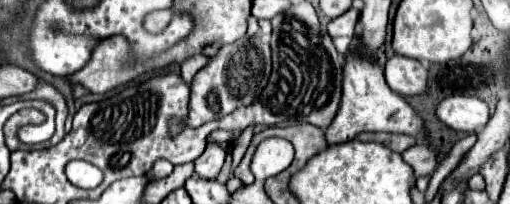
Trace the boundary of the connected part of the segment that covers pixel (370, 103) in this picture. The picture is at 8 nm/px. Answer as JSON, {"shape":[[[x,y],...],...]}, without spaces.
{"shape":[[[350,49],[346,51],[346,63],[344,63],[340,109],[332,125],[324,133],[326,133],[326,141],[332,145],[332,143],[346,143],[362,131],[404,133],[404,135],[416,137],[418,143],[424,143],[424,127],[422,127],[422,119],[418,117],[418,113],[398,93],[394,93],[386,85],[384,71],[372,59],[364,57],[356,49]]]}

